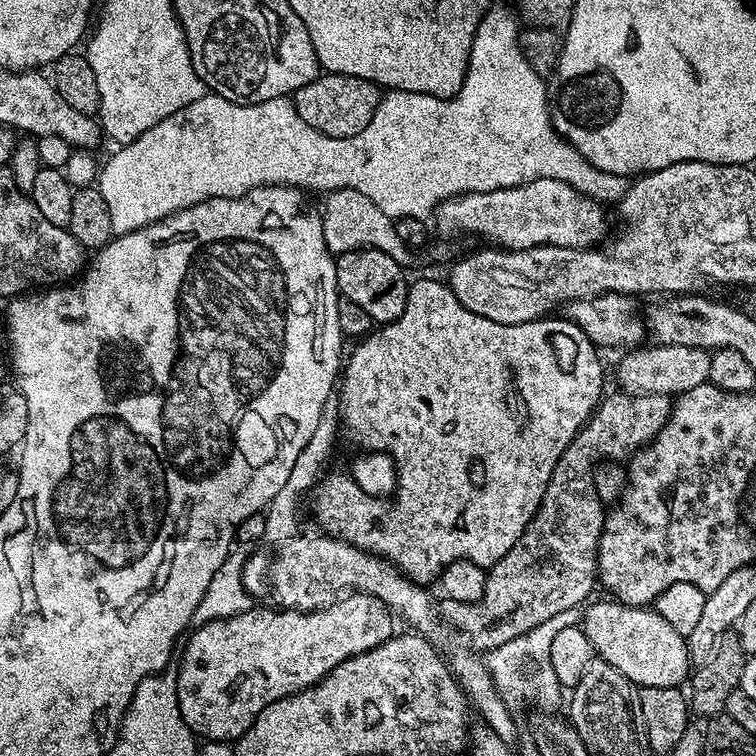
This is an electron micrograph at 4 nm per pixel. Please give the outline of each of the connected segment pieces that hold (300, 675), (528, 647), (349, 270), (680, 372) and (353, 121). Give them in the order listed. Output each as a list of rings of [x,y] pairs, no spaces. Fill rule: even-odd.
[[[359,590],[345,594],[331,604],[314,612],[294,612],[279,607],[260,608],[254,606],[245,612],[234,614],[225,620],[210,620],[201,624],[192,637],[187,637],[188,645],[178,663],[178,683],[180,686],[180,709],[186,726],[205,741],[222,740],[235,742],[275,700],[281,700],[295,692],[316,684],[334,666],[354,658],[366,650],[374,650],[382,642],[394,635],[393,613],[376,596]]]
[[[571,608],[562,614],[554,614],[554,618],[534,626],[529,632],[518,634],[518,638],[506,642],[486,654],[490,678],[494,682],[498,694],[510,709],[556,708],[559,706],[562,689],[558,682],[558,674],[554,674],[554,665],[550,662],[550,646],[554,643],[558,630],[576,624],[581,616],[580,608]]]
[[[359,248],[353,252],[347,252],[335,257],[336,261],[336,287],[343,299],[355,302],[357,306],[362,306],[366,314],[377,325],[383,326],[390,321],[396,320],[404,313],[404,307],[408,305],[409,277],[404,277],[405,269],[395,260],[390,258],[390,254],[382,254],[382,250],[373,248]]]
[[[651,343],[650,348],[636,346],[625,351],[620,365],[616,368],[616,376],[620,379],[619,387],[634,396],[646,394],[662,394],[673,398],[686,390],[694,390],[694,386],[709,383],[708,375],[712,358],[707,348],[691,348],[677,344]],[[628,352],[628,353],[627,353]]]
[[[337,72],[321,74],[306,86],[294,93],[294,103],[298,114],[314,130],[326,134],[335,140],[345,140],[358,130],[366,130],[370,118],[374,118],[374,110],[378,110],[382,89],[379,84],[371,84],[357,76],[343,76]]]

